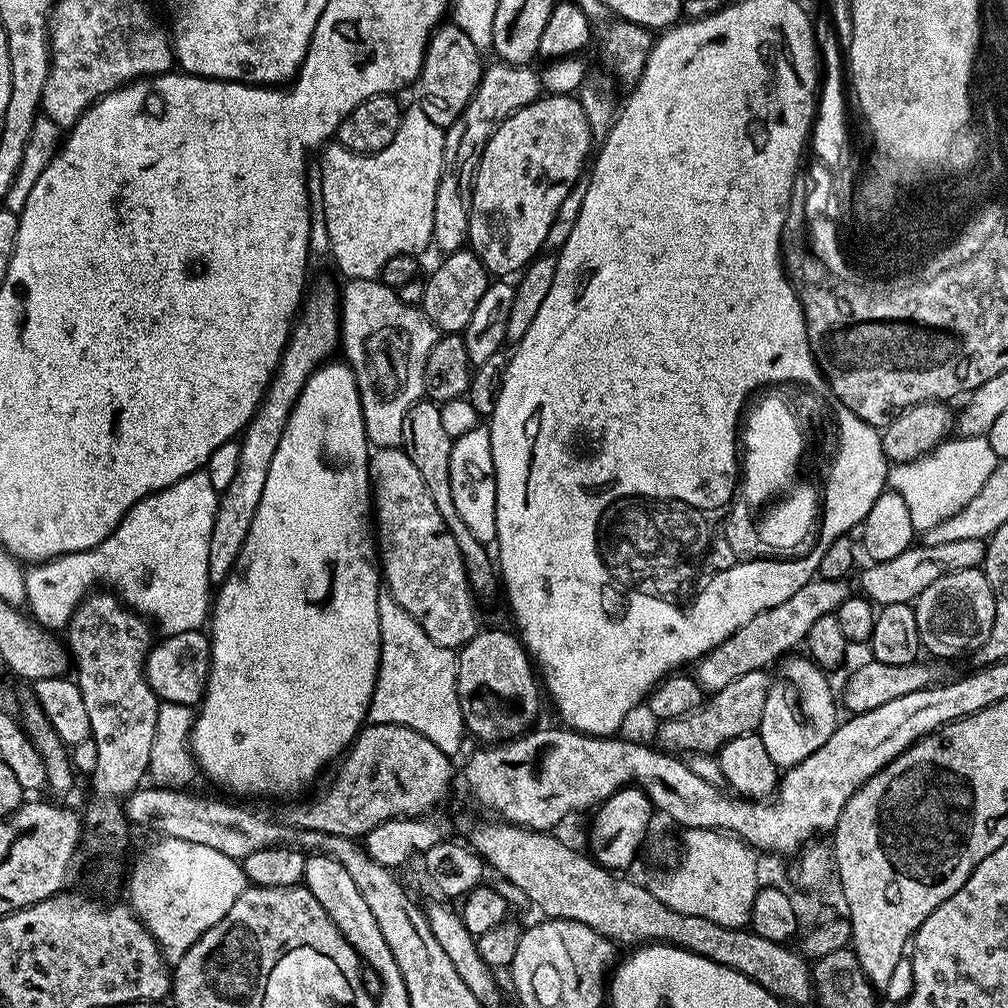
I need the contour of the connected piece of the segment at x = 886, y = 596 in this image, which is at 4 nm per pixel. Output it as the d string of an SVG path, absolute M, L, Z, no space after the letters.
M965 538L958 542L944 542L937 546L918 544L907 550L897 558L869 563L868 568L860 574L859 591L875 605L905 604L915 601L922 590L926 590L931 582L946 573L958 570L980 568L984 563L985 541L978 538Z

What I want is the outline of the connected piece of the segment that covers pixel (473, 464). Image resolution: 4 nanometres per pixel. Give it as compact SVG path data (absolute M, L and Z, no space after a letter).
M477 426L453 439L450 450L450 494L454 494L454 506L462 522L466 522L470 534L474 534L474 538L485 546L491 545L496 539L496 475L487 427Z

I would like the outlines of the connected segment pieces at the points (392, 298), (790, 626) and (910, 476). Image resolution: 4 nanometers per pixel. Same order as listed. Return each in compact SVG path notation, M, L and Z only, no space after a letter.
M379 279L348 280L345 285L340 292L340 331L342 352L344 348L345 356L343 359L356 375L368 443L373 449L399 448L402 445L402 422L406 422L410 406L417 404L424 396L426 358L438 338L438 333L419 307L402 302L397 289L387 288Z
M814 578L809 584L802 586L802 590L797 590L790 598L786 598L786 602L770 606L770 610L762 610L762 614L754 614L754 618L750 618L746 626L734 630L734 634L730 634L726 642L722 642L702 659L695 661L694 678L705 693L711 694L722 690L722 686L727 686L729 682L742 678L742 674L767 669L767 664L775 665L791 653L788 652L791 648L796 648L799 644L801 647L807 641L810 626L814 626L818 618L826 618L836 613L838 606L842 606L842 602L846 602L850 595L848 586L848 580Z
M987 435L952 439L945 439L944 443L926 456L906 463L893 463L888 469L887 487L902 495L909 507L915 531L932 529L939 522L958 514L958 510L962 510L994 474L998 457L990 447Z

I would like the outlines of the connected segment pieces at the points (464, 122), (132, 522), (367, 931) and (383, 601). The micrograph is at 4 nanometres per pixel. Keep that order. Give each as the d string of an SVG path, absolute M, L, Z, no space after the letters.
M495 63L485 67L474 98L470 98L466 110L462 110L462 114L448 125L444 133L444 165L434 198L432 231L432 244L440 247L444 254L461 251L468 244L474 182L482 154L486 150L486 142L490 142L494 130L498 130L502 121L513 116L519 108L530 106L542 95L539 75L535 71L531 72L531 67Z
M204 470L192 472L161 492L154 492L138 501L124 515L120 525L98 546L31 565L24 573L24 581L27 607L32 619L49 630L67 629L68 619L85 596L97 586L107 586L132 611L147 618L157 629L160 627L164 636L186 634L186 630L201 631L210 620L210 593L214 588L208 573L210 538L214 534L214 518L218 507L218 488L212 485L206 473Z
M309 855L306 859L303 887L308 888L310 894L318 898L318 902L322 902L322 910L330 914L330 922L334 922L334 926L338 926L343 935L348 932L346 936L352 936L352 940L356 940L356 944L364 948L364 952L360 955L361 961L365 956L372 956L372 960L376 960L380 968L392 968L393 960L388 960L390 946L384 948L386 938L380 940L382 930L378 930L378 922L374 920L374 914L370 914L366 898L362 898L354 878L350 878L350 873L347 872L346 866L342 866L342 862L334 862L334 858L329 856Z
M381 595L378 602L378 630L380 631L380 668L368 707L368 720L373 724L406 726L434 742L446 755L459 757L466 729L460 699L456 693L457 653L446 646L438 646L430 634L398 606L391 596Z

